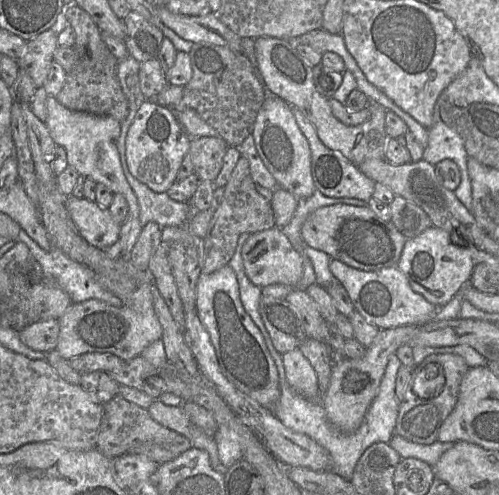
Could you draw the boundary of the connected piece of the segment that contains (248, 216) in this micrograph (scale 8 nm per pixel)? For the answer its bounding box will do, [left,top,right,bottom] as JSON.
[202,155,276,274]

